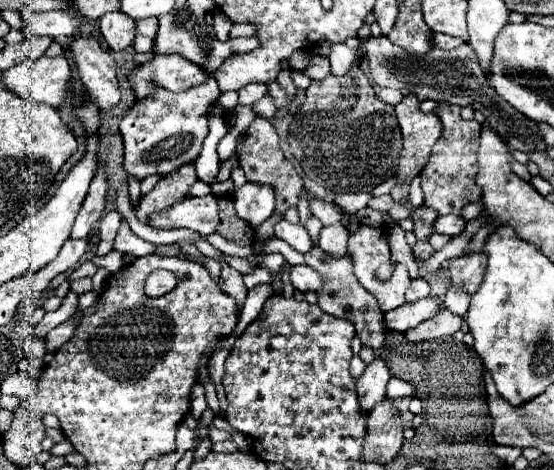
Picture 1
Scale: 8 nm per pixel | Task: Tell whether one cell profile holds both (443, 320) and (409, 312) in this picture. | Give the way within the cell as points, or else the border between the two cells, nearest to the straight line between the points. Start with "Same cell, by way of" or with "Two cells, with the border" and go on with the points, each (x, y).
Two cells, with the border (404, 334), (408, 329), (417, 327), (419, 324), (422, 324), (422, 321), (433, 317), (440, 309), (444, 308)

